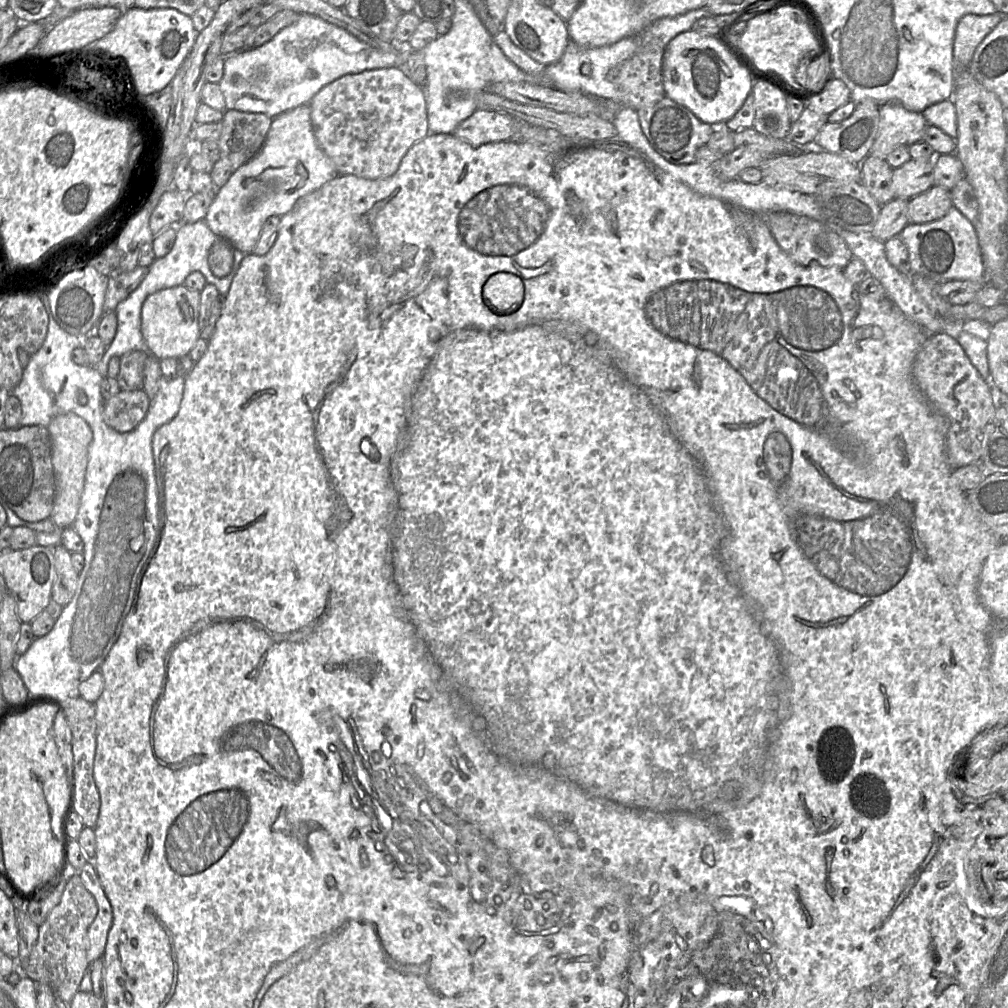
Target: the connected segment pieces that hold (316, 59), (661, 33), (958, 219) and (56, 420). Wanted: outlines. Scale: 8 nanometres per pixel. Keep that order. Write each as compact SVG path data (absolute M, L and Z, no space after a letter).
M301 13L296 22L280 30L268 42L226 58L224 75L219 85L225 98L227 110L264 113L274 118L298 105L309 104L315 94L324 86L343 75L379 68L401 67L407 61L408 56L409 49L406 45L400 46L400 49L396 51L384 52L358 40L346 30L318 16Z
M706 7L688 11L675 17L664 17L656 20L649 26L652 35L657 36L661 41L665 38L663 47L678 34L692 29L694 22L702 17L712 16Z
M954 206L940 219L928 223L908 223L898 235L908 252L910 274L920 274L936 282L953 280L982 281L986 279L985 267L974 225Z
M74 413L60 414L54 417L47 426L47 430L51 437L52 465L55 476L55 499L49 518L58 528L65 529L73 525L79 510L93 431L83 418Z

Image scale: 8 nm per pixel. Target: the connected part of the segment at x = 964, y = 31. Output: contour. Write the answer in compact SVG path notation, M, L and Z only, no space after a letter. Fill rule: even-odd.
M966 14L958 22L953 47L953 89L955 79L969 70L973 54L982 40L996 27L1006 14Z

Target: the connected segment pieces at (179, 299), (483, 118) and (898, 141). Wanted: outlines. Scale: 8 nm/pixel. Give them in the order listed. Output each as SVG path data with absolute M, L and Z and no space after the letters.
M184 285L165 288L150 294L141 309L141 332L150 354L157 359L179 359L188 355L200 337L198 311L200 292Z
M477 108L455 128L453 134L472 146L506 141L513 138L516 120L522 119L495 110Z
M898 102L879 104L879 127L869 155L885 159L899 146L923 140L928 125L921 112L914 112Z

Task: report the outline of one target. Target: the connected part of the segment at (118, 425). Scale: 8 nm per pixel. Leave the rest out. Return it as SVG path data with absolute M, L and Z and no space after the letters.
M143 389L120 391L104 403L105 423L119 433L133 431L146 417L150 399Z

